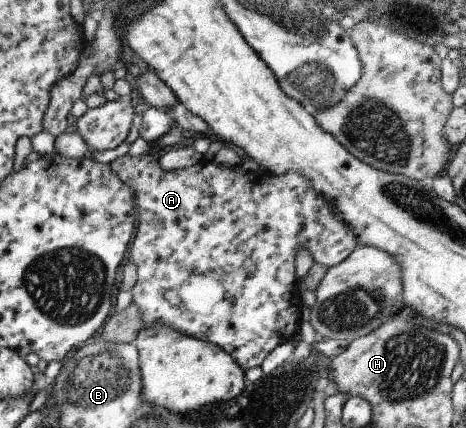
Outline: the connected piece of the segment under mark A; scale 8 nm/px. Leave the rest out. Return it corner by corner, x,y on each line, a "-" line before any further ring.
154,148
147,157
130,156
129,153
118,157
109,165
131,189
136,193
137,205
140,210
140,225
132,248
129,249
130,261
135,263
138,273
137,283
130,291
133,302
138,305
145,326
152,326
157,322
173,326
190,336
220,345
229,352
246,371
251,367
259,367
265,357
281,343
297,341
300,333
300,322
306,316
301,293
296,283
295,255
299,248
308,249
313,256
314,263
321,263
325,267
333,267
342,261
359,245
358,238
347,227
347,224
332,209
326,199
314,191
310,181
297,172
287,172
276,176
273,174
246,172
241,166
232,168
220,167
212,161
203,160
188,168
166,170
157,160
158,151

